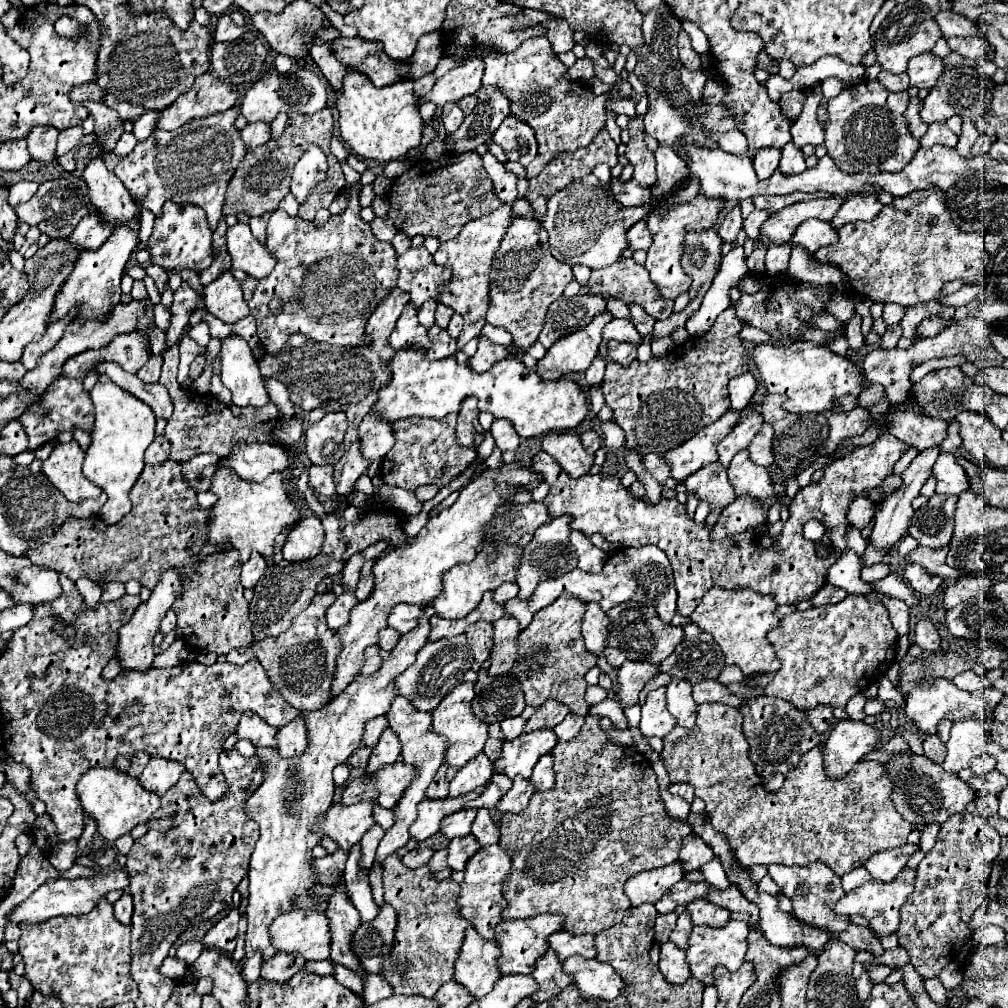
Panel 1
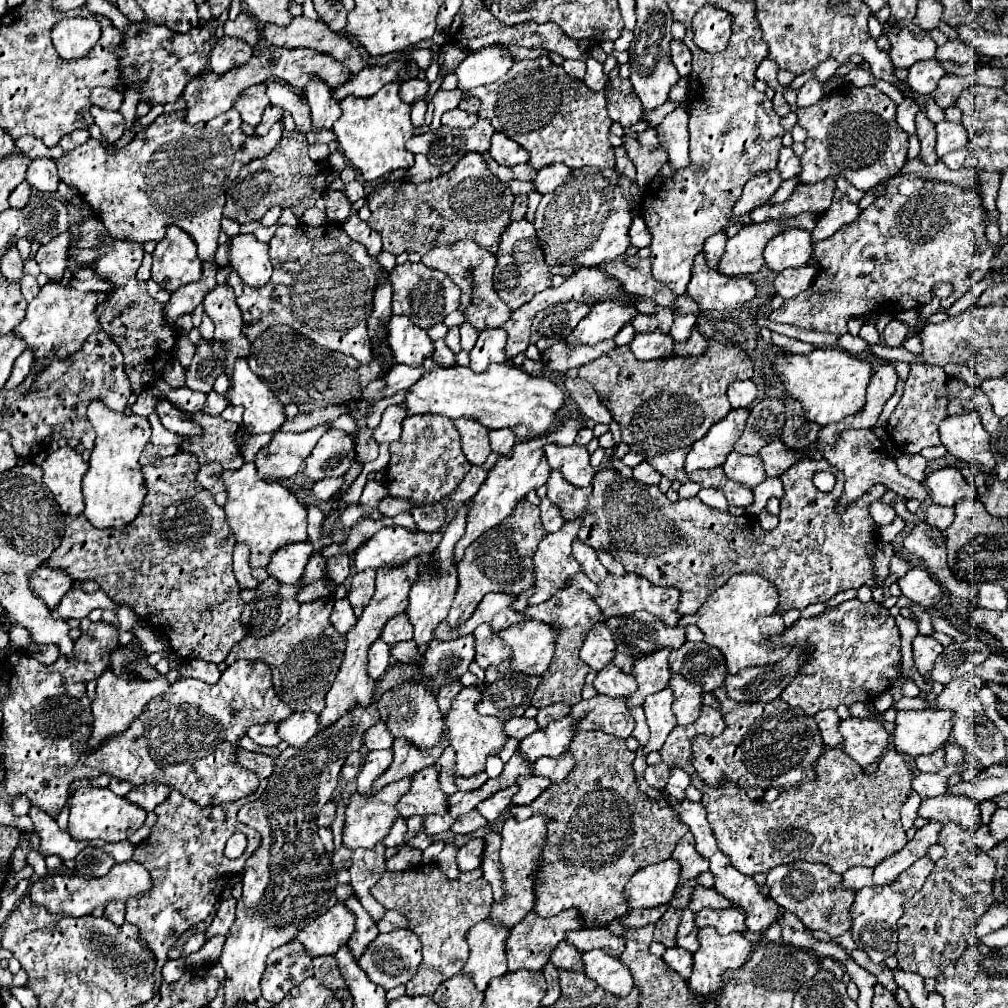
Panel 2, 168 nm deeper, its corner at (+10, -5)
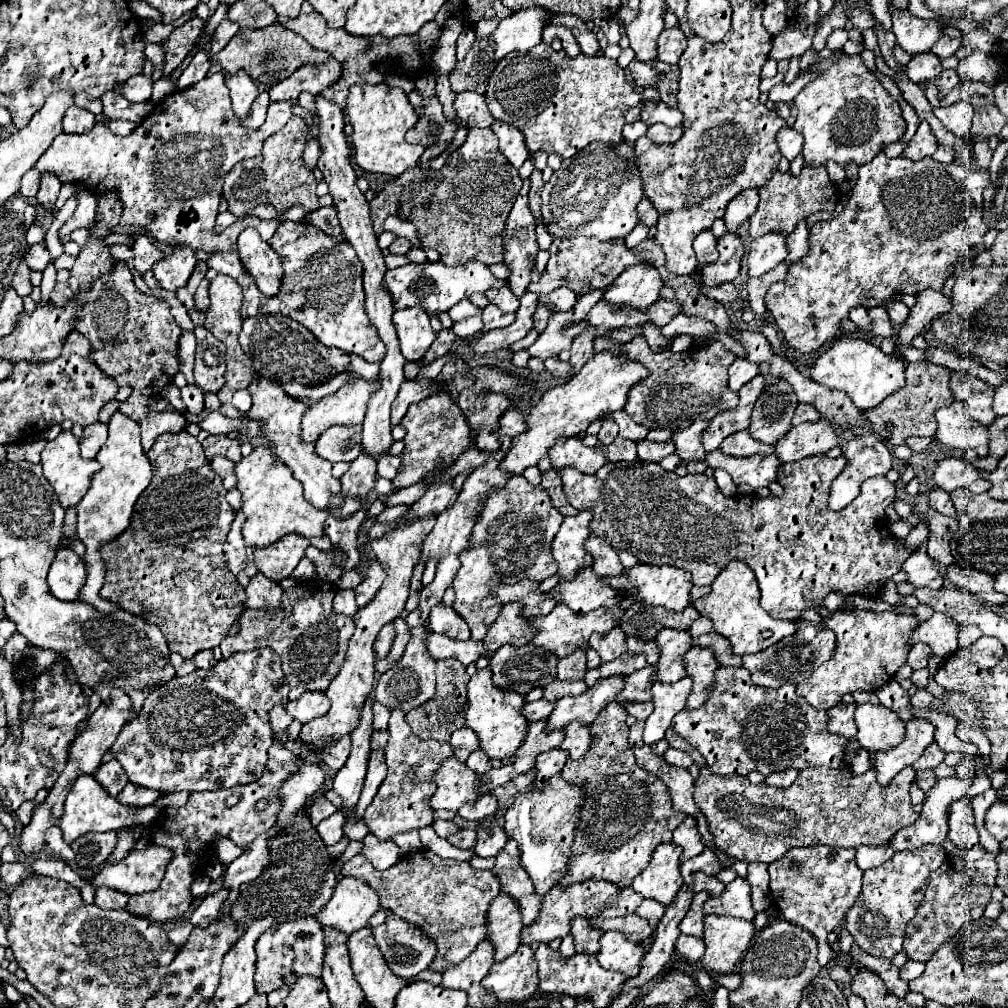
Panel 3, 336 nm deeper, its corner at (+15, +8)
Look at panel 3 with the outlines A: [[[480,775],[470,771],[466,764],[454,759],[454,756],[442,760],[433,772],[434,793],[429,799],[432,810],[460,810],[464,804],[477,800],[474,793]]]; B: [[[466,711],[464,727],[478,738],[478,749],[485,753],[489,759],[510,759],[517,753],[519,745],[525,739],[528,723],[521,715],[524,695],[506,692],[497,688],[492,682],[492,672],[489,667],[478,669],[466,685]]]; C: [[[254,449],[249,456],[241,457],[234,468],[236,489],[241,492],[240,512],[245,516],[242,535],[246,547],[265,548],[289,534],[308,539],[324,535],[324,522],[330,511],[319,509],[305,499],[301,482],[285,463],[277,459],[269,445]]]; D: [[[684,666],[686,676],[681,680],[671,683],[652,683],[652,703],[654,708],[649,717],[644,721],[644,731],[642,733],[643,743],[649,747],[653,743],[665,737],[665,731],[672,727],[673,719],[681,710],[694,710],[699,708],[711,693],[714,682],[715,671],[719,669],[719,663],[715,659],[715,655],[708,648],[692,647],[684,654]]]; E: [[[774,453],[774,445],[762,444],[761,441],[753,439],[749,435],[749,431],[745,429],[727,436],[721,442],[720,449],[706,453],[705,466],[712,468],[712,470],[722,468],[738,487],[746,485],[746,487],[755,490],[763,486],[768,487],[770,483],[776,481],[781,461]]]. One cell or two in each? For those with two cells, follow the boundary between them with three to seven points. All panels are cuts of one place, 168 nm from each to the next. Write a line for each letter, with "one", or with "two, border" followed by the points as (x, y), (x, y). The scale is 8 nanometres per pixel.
A: one
B: one
C: one
D: two, border (686, 676), (691, 680), (691, 686), (685, 697), (684, 708)
E: two, border (719, 450), (725, 454), (738, 457), (754, 454), (761, 456), (773, 454)

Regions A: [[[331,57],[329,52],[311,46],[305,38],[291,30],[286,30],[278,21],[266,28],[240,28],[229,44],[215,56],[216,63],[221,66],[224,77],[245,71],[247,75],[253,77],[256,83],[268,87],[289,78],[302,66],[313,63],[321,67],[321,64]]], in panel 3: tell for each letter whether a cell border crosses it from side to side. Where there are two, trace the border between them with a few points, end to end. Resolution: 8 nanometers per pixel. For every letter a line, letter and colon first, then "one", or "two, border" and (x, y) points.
A: one

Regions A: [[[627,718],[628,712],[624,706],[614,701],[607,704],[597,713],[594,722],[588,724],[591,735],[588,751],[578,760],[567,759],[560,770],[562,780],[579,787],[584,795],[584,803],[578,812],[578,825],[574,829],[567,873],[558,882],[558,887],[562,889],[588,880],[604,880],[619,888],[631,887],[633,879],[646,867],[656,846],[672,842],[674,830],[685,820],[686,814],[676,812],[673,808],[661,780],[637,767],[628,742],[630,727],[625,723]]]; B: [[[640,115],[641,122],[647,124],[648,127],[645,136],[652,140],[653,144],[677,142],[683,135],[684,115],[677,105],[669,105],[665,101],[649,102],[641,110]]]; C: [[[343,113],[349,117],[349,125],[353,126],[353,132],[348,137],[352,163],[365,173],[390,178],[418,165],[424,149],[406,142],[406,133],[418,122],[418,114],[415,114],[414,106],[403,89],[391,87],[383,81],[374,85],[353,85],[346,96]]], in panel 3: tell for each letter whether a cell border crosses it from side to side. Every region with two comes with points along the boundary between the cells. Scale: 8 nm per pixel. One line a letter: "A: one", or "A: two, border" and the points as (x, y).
A: one
B: two, border (681, 126), (670, 127), (663, 123), (653, 123), (648, 127)
C: one

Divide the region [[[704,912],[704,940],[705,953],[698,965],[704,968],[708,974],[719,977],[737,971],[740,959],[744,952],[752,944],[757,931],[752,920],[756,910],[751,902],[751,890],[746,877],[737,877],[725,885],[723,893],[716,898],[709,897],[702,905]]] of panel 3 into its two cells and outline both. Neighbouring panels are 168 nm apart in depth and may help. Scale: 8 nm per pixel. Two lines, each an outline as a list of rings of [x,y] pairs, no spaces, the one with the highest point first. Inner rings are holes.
[[[737,877],[725,885],[723,893],[716,898],[709,897],[702,905],[704,915],[714,914],[752,921],[756,910],[751,902],[751,890],[746,877]]]
[[[704,915],[702,940],[706,947],[698,965],[714,977],[736,972],[756,933],[755,925],[750,920]]]

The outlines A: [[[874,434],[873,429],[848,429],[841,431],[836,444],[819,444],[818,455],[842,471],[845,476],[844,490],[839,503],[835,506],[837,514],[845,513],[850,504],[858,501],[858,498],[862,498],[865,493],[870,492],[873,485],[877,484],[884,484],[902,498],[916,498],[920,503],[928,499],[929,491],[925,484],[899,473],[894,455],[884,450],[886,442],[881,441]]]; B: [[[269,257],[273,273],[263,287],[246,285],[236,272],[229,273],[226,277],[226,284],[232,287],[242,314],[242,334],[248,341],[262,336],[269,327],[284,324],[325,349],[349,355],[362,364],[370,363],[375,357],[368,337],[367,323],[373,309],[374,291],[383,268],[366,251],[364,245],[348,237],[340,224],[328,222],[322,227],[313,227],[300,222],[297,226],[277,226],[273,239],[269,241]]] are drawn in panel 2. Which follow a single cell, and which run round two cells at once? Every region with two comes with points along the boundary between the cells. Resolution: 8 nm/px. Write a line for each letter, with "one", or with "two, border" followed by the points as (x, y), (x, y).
A: one
B: one

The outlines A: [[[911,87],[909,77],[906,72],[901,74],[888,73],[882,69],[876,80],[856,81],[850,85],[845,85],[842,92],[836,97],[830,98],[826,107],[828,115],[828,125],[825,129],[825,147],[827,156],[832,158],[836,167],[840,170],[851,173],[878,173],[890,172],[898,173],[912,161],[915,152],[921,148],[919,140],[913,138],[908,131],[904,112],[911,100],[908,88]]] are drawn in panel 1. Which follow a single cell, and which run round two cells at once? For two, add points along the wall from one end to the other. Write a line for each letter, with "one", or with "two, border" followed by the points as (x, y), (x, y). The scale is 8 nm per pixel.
A: two, border (877, 79), (890, 91), (907, 91)

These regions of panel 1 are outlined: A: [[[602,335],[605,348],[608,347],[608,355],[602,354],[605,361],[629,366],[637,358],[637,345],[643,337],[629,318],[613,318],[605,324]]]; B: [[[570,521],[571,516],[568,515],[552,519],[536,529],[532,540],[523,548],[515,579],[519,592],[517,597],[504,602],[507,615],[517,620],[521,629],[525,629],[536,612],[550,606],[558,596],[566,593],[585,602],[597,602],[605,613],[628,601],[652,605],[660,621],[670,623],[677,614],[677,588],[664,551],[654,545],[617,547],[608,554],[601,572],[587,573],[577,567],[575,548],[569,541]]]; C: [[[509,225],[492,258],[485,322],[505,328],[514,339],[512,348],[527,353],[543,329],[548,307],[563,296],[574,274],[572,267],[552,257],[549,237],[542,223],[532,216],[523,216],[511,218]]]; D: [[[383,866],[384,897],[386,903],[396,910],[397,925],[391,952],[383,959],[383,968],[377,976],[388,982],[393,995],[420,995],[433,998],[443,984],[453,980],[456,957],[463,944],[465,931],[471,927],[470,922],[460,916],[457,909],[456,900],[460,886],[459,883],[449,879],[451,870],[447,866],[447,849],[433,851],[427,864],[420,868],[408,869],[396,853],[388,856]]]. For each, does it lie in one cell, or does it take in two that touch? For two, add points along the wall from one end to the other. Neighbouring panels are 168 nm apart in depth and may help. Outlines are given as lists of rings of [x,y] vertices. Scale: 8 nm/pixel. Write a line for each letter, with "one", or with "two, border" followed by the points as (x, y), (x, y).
A: two, border (604, 344), (611, 340), (635, 342), (637, 344)
B: two, border (577, 567), (573, 567), (560, 577), (540, 581), (531, 596), (526, 599), (516, 597)
C: one
D: two, border (425, 864), (429, 872), (436, 879), (448, 879)

